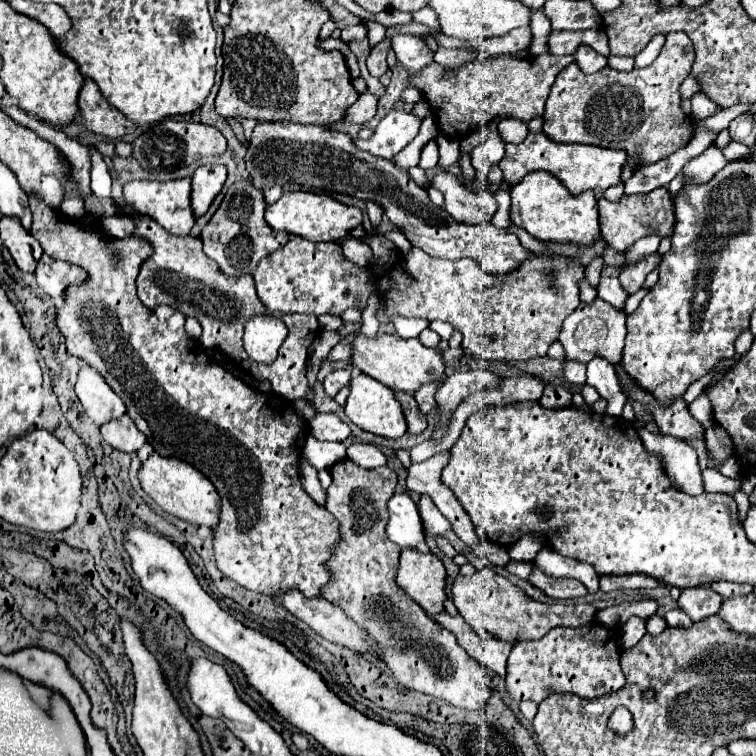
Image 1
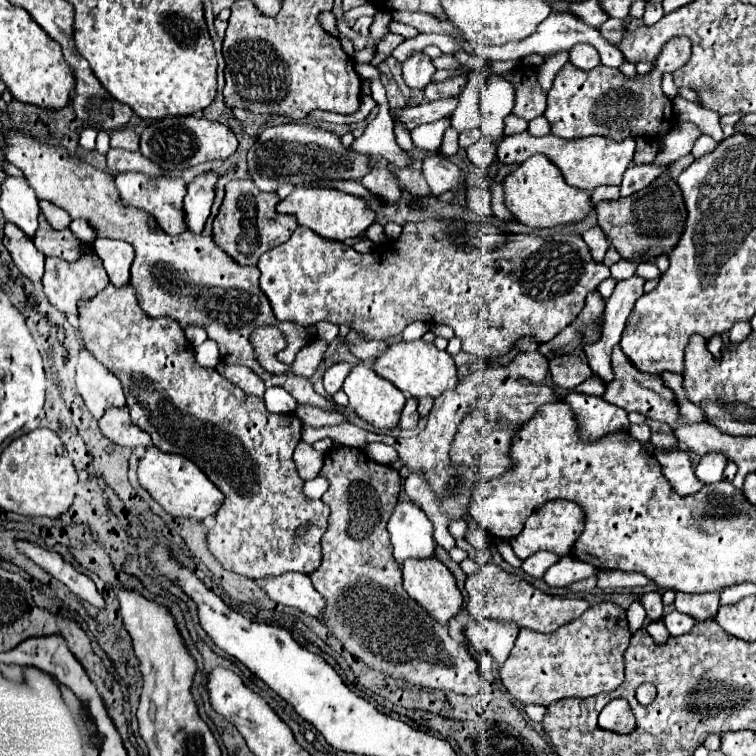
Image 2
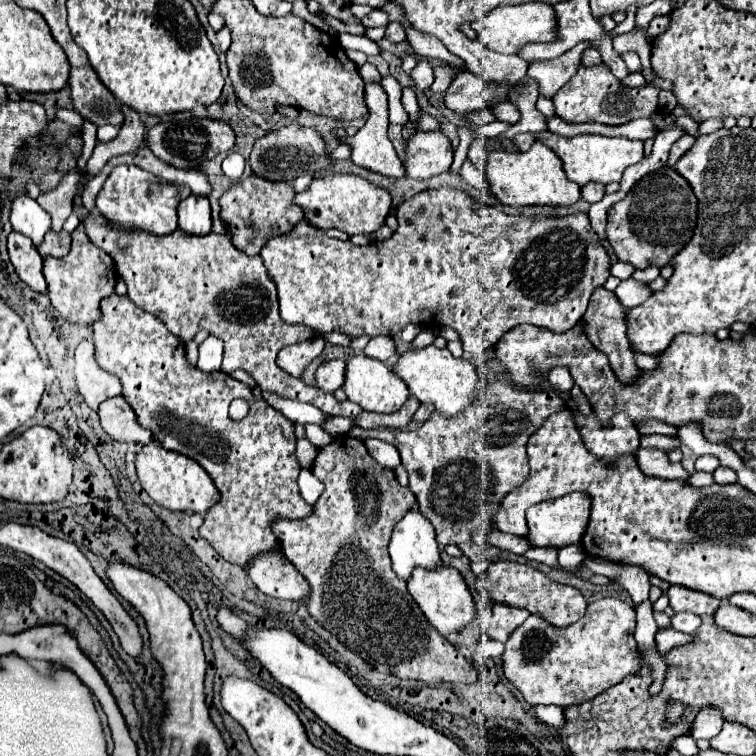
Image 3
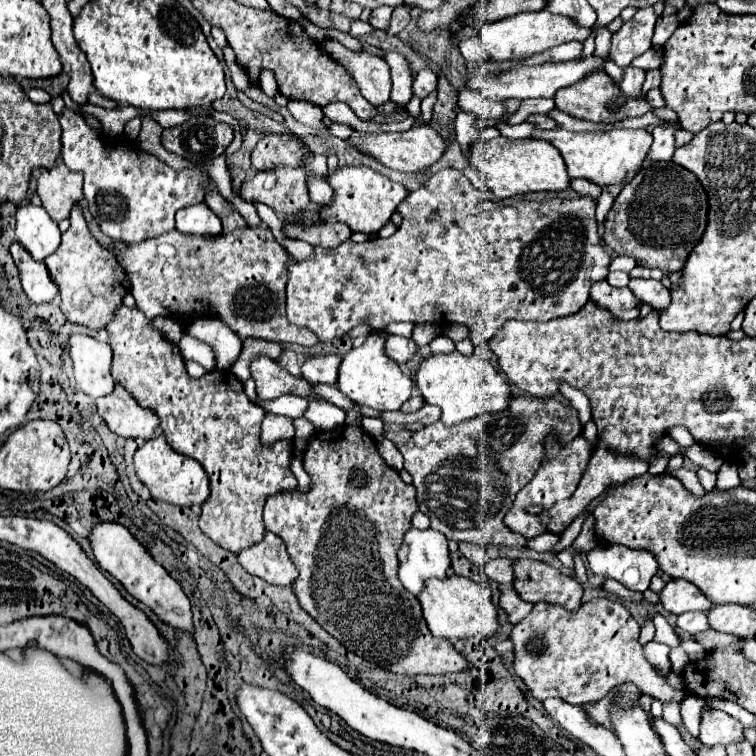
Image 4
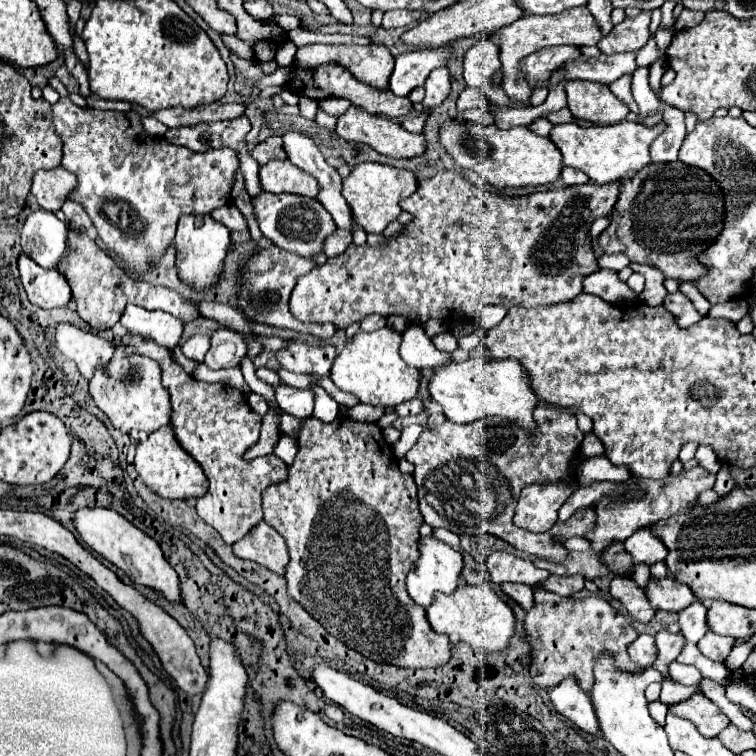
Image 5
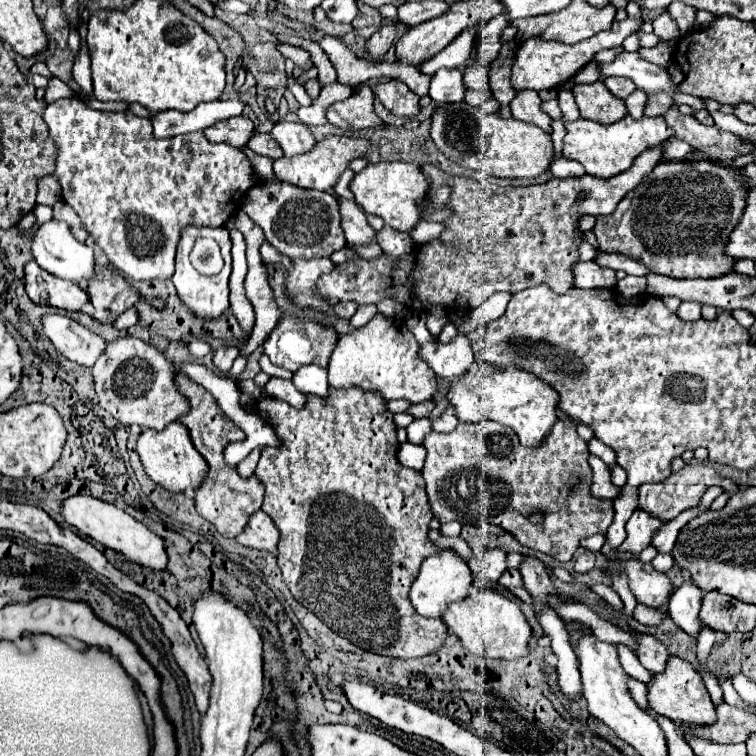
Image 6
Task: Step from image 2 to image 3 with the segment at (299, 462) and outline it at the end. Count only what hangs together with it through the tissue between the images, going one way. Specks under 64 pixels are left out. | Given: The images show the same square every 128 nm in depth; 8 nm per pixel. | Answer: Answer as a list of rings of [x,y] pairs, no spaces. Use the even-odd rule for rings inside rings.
[[[306,438],[296,442],[296,458],[298,458],[302,468],[312,468],[312,464],[316,460],[316,454],[318,454],[318,448],[312,446]]]

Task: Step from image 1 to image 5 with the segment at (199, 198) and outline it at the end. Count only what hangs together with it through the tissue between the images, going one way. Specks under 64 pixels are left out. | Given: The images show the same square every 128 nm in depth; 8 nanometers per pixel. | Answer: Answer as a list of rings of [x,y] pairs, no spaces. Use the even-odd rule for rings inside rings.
[[[188,214],[180,216],[178,220],[178,232],[174,238],[174,250],[176,250],[176,266],[180,278],[192,286],[194,290],[210,288],[218,282],[218,274],[222,270],[222,260],[226,258],[230,246],[230,232],[224,224],[216,222],[212,216],[198,216]]]

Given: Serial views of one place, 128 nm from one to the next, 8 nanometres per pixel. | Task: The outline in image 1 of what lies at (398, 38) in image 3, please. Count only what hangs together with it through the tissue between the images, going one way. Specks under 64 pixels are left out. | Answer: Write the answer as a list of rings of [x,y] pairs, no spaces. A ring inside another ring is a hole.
[[[388,38],[382,40],[380,44],[376,44],[370,52],[370,56],[366,58],[366,66],[368,66],[368,72],[370,76],[374,78],[380,78],[386,70],[388,70],[388,64],[386,64],[386,52],[388,52]]]

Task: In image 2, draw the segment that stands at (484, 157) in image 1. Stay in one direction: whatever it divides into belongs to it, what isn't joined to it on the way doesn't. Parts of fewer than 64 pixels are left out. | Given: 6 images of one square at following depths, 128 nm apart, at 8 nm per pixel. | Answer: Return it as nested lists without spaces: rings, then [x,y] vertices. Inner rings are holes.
[[[490,76],[488,88],[482,92],[482,116],[480,130],[482,138],[488,142],[500,142],[504,138],[504,118],[512,112],[514,106],[514,88],[502,76]]]

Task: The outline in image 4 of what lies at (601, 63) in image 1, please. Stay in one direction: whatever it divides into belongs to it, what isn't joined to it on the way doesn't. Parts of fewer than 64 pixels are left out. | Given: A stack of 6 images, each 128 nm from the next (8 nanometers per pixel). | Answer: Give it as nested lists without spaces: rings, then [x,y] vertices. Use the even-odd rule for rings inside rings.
[[[598,28],[594,56],[598,56],[598,58],[606,58],[608,56],[608,52],[610,52],[610,38],[612,38],[612,34],[608,32],[608,28]]]

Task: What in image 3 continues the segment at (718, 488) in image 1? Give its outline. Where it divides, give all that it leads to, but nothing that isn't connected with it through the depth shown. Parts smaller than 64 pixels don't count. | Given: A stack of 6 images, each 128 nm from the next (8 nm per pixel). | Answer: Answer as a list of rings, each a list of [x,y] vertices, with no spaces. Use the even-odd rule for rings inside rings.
[[[700,456],[696,460],[696,472],[714,472],[720,466],[720,460],[716,456]]]

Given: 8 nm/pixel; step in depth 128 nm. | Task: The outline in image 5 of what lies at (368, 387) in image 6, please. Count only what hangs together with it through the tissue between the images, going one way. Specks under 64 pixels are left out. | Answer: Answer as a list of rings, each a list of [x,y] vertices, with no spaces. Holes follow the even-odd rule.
[[[384,326],[376,332],[358,332],[336,356],[330,378],[340,390],[354,394],[362,404],[388,408],[412,400],[418,392],[420,372],[404,364],[398,354],[398,348],[400,334],[396,330]]]

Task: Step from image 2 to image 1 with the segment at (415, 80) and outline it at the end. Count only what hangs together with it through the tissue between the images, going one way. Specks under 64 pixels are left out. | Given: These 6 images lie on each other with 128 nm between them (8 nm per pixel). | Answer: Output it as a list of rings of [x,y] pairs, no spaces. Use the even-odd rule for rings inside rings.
[[[394,34],[390,38],[390,42],[392,42],[392,50],[396,52],[398,62],[408,72],[418,72],[420,68],[424,68],[424,66],[428,66],[432,62],[434,52],[418,36],[412,36],[412,34]]]

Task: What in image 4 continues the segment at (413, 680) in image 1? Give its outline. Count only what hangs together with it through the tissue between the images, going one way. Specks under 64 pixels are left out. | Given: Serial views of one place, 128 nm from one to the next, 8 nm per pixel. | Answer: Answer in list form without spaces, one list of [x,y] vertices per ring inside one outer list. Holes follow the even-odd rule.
[[[340,426],[332,432],[318,432],[308,440],[308,448],[304,452],[304,470],[310,474],[312,478],[312,490],[308,494],[298,494],[298,492],[282,492],[280,496],[270,496],[266,500],[264,506],[264,524],[270,532],[274,532],[276,536],[280,536],[286,542],[286,550],[290,560],[294,562],[294,566],[298,568],[300,576],[296,578],[296,584],[292,586],[294,594],[300,600],[300,606],[326,630],[330,632],[330,636],[334,636],[338,642],[342,642],[346,646],[346,650],[366,658],[368,662],[374,662],[378,666],[382,666],[388,672],[394,674],[448,674],[448,672],[464,672],[470,668],[468,660],[454,650],[450,640],[444,638],[436,638],[432,636],[432,632],[426,626],[426,620],[422,618],[422,608],[420,602],[414,594],[410,594],[398,580],[398,560],[396,560],[396,552],[400,548],[400,540],[404,536],[404,532],[412,526],[412,514],[418,510],[418,502],[416,502],[416,488],[412,484],[404,484],[400,474],[396,470],[392,470],[390,466],[384,464],[384,460],[380,456],[376,456],[376,444],[372,440],[370,434],[366,434],[362,428],[352,428],[352,426]]]

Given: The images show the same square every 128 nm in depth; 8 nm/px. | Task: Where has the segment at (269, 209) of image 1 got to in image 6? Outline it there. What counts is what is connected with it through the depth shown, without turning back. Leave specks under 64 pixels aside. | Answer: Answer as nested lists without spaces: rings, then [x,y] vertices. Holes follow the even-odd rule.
[[[408,162],[368,164],[362,172],[354,176],[348,188],[352,190],[356,204],[364,210],[364,214],[380,216],[384,224],[388,224],[398,232],[408,232],[420,222],[418,204],[428,194],[428,184],[422,170],[416,164],[408,164]]]

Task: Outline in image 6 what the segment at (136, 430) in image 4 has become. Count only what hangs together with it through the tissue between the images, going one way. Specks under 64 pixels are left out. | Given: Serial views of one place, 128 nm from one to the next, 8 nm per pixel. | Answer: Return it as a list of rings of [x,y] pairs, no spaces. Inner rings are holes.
[[[118,338],[110,342],[104,356],[100,356],[92,366],[92,376],[98,404],[122,426],[138,424],[142,428],[162,430],[170,422],[180,420],[180,416],[188,410],[188,400],[176,392],[174,386],[174,366],[168,364],[164,354],[160,354],[154,346],[138,338]]]

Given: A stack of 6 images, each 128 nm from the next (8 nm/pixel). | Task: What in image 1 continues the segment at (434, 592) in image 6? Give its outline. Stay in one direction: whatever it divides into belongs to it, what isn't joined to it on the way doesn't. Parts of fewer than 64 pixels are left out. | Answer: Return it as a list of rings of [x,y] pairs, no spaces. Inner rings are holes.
[[[396,492],[388,500],[388,514],[390,520],[386,532],[392,542],[396,542],[400,548],[416,548],[420,542],[424,542],[418,506],[406,492]]]

